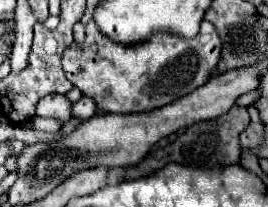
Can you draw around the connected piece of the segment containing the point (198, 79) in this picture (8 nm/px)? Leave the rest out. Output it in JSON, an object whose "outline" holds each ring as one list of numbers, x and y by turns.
{"outline":[[91,18,87,24,85,44,71,44,63,56,63,70,85,96,97,102,97,108,107,112,147,112,171,104,173,100,203,86,217,62,221,60,221,36,209,22,201,22,195,38,159,30,147,40,123,46,107,38,97,22]]}

